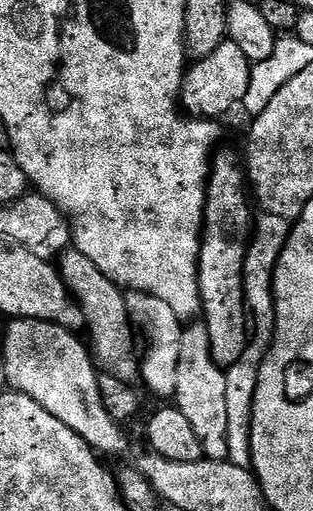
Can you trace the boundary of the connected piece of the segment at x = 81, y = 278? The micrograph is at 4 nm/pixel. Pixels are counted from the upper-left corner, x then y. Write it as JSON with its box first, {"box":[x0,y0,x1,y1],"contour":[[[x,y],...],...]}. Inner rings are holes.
{"box":[60,250,140,383],"contour":[[[67,250],[61,255],[61,262],[60,273],[64,284],[70,290],[71,298],[77,300],[78,307],[82,310],[85,329],[90,329],[88,349],[95,367],[103,375],[133,383],[139,377],[140,362],[136,357],[136,335],[134,327],[130,325],[123,287],[104,276],[104,272],[100,272],[100,268],[96,268],[96,264],[92,264],[92,260],[88,260],[88,256],[84,256],[79,250]]]}

